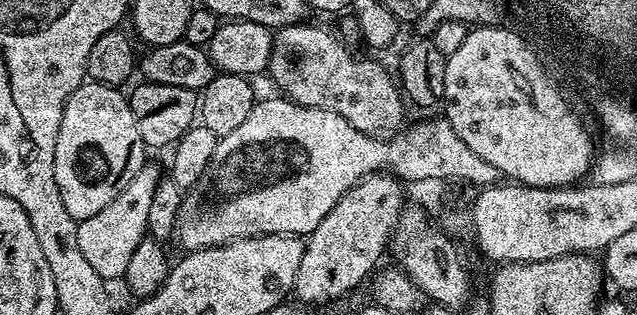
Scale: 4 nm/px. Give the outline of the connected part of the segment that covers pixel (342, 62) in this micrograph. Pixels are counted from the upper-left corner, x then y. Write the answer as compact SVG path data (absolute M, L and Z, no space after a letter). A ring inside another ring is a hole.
M303 21L296 25L279 27L273 32L274 44L271 47L268 75L274 78L275 85L282 90L279 92L291 103L298 103L301 107L319 107L332 113L340 113L344 121L356 125L356 129L369 135L393 133L399 130L404 123L402 120L404 95L395 76L391 72L390 76L376 60L353 55L328 28L310 22Z

